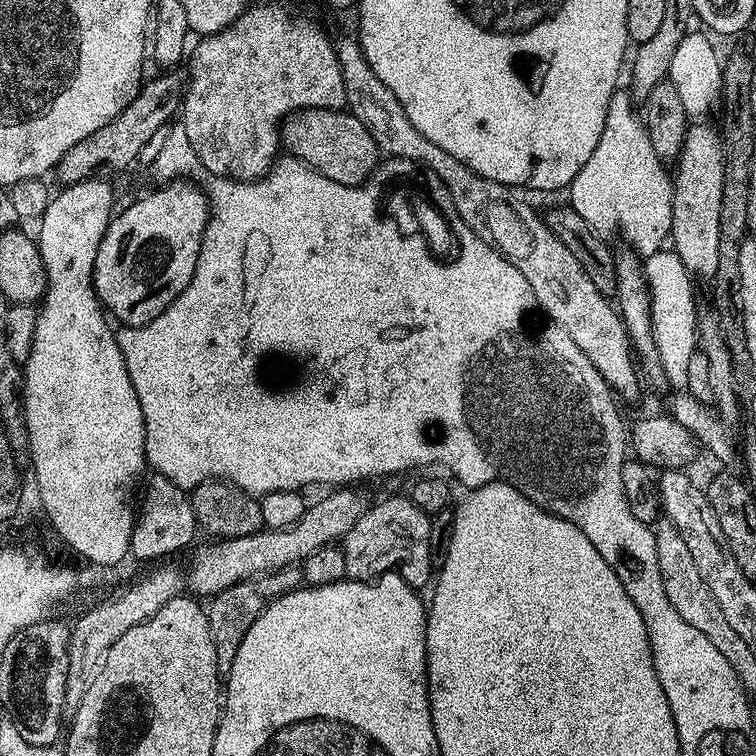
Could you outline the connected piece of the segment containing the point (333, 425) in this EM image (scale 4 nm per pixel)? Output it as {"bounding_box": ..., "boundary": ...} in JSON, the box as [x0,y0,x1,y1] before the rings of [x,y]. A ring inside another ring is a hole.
{"bounding_box":[118,158,752,746],"boundary":[[[295,158],[277,159],[271,171],[265,173],[260,179],[240,180],[231,178],[216,178],[213,179],[212,189],[207,189],[206,196],[210,201],[210,215],[208,217],[208,224],[204,228],[204,234],[200,241],[200,252],[196,256],[196,269],[190,278],[187,286],[180,291],[180,296],[174,303],[166,310],[162,310],[162,314],[158,314],[150,322],[146,322],[137,328],[130,328],[127,326],[121,327],[118,332],[118,339],[120,341],[120,348],[124,351],[124,361],[128,367],[130,374],[130,382],[134,386],[134,390],[138,394],[138,402],[142,406],[142,414],[144,415],[144,458],[149,465],[152,464],[156,467],[155,471],[163,476],[170,484],[176,485],[181,490],[191,490],[197,488],[204,480],[212,480],[212,474],[222,474],[222,480],[227,480],[241,488],[250,496],[257,498],[270,494],[274,490],[290,490],[291,492],[297,489],[304,490],[307,484],[332,484],[328,486],[352,486],[360,480],[363,476],[384,476],[387,472],[404,472],[407,468],[420,468],[423,464],[441,464],[444,468],[449,468],[462,483],[465,484],[465,489],[471,490],[473,488],[481,488],[487,484],[495,484],[497,482],[511,482],[515,484],[518,491],[524,494],[527,500],[533,500],[539,508],[543,508],[546,512],[553,512],[555,516],[561,516],[564,520],[569,520],[574,526],[578,526],[578,530],[582,530],[582,534],[586,534],[586,538],[590,538],[590,542],[594,542],[594,550],[598,550],[598,554],[602,554],[602,558],[606,558],[606,566],[610,566],[610,570],[614,570],[614,574],[618,574],[618,582],[622,582],[622,586],[626,590],[626,594],[630,594],[630,598],[634,602],[634,606],[638,606],[638,614],[642,614],[642,618],[646,622],[646,630],[648,631],[648,645],[652,648],[652,665],[656,671],[656,677],[664,693],[666,694],[666,702],[670,702],[670,710],[674,714],[674,726],[678,730],[678,742],[681,746],[694,746],[698,742],[702,742],[702,738],[706,738],[706,734],[711,732],[748,732],[752,724],[752,708],[750,697],[745,692],[744,687],[740,684],[740,680],[734,674],[734,670],[730,670],[730,662],[726,662],[726,658],[722,658],[721,652],[718,651],[713,644],[706,639],[706,634],[694,630],[694,626],[690,626],[690,622],[686,622],[686,618],[682,618],[682,614],[678,614],[678,610],[674,610],[674,606],[670,606],[670,598],[666,598],[666,590],[664,589],[664,579],[658,570],[658,550],[656,549],[656,534],[649,525],[638,522],[638,518],[634,518],[634,514],[630,514],[630,506],[626,506],[626,498],[623,496],[622,490],[622,466],[626,459],[624,453],[624,444],[626,448],[626,424],[620,421],[620,416],[616,413],[616,404],[612,401],[614,398],[613,391],[608,387],[606,381],[602,378],[602,374],[598,374],[598,370],[590,362],[590,358],[586,358],[586,354],[582,354],[582,350],[578,350],[578,346],[574,346],[574,338],[570,338],[570,334],[566,334],[566,330],[562,330],[562,326],[558,326],[553,320],[549,320],[543,312],[540,311],[540,303],[536,301],[534,290],[530,288],[530,282],[517,270],[516,265],[507,257],[501,255],[496,250],[489,250],[490,252],[474,252],[468,250],[461,255],[457,264],[449,267],[435,265],[425,261],[422,250],[418,246],[417,241],[411,241],[408,238],[402,238],[396,222],[395,215],[390,212],[384,212],[380,209],[380,203],[384,198],[390,198],[391,187],[400,176],[406,176],[410,172],[410,168],[414,165],[413,161],[402,160],[399,158],[388,158],[377,167],[376,171],[372,173],[371,177],[364,181],[363,184],[343,184],[336,182],[334,178],[326,178],[322,173],[317,172],[316,169],[311,168],[303,160]],[[220,392],[230,394],[230,396],[222,396]],[[228,400],[246,400],[256,408],[256,414],[260,414],[260,418],[264,418],[264,444],[268,446],[238,446],[238,448],[228,448],[224,450],[222,446],[222,454],[200,454],[194,450],[192,446],[192,424],[196,422],[198,414],[202,412],[202,408],[216,408],[216,402],[228,402]]]}

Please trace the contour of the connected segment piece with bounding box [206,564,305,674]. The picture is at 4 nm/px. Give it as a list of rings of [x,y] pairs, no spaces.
[[[291,564],[273,572],[262,572],[258,576],[251,576],[249,580],[238,582],[207,601],[208,625],[216,647],[216,665],[222,674],[227,674],[232,669],[232,663],[238,654],[238,646],[242,646],[246,630],[250,630],[250,626],[259,618],[262,610],[268,608],[269,602],[277,600],[287,592],[299,589],[304,583],[303,567]]]

